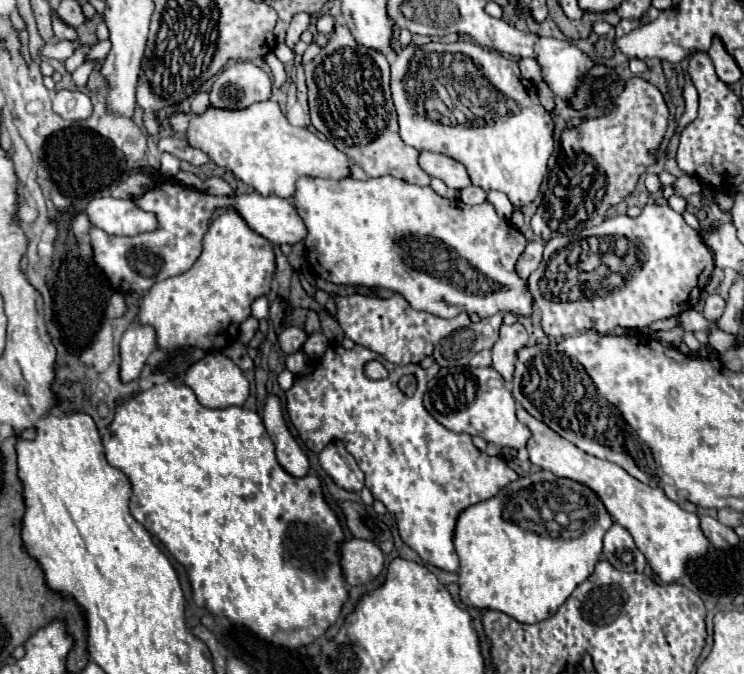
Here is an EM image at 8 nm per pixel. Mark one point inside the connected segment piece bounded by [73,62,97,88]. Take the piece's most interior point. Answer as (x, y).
(80, 76)

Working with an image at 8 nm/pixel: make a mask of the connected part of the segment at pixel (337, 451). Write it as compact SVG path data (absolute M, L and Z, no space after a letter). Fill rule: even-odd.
M343 442L327 444L319 454L319 462L337 486L353 492L359 492L363 488L363 472L357 466L355 458L345 450Z

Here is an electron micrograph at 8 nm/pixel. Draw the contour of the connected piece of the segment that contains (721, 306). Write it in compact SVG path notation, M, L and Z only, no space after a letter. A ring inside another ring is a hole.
M711 294L707 296L707 302L705 302L705 310L703 310L703 316L711 322L717 322L719 316L725 312L725 300L719 296L719 294Z

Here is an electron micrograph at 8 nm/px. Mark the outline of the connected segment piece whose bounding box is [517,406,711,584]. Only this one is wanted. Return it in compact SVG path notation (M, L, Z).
M517 406L517 418L533 432L531 440L527 442L529 458L535 466L553 472L555 476L577 480L589 486L593 492L599 494L607 512L613 516L615 522L625 526L631 536L635 538L637 548L645 554L653 572L667 584L681 580L687 574L687 562L701 558L709 552L711 542L703 534L699 526L699 514L691 514L683 510L677 502L669 500L661 488L651 488L631 474L627 474L621 466L599 460L583 450L579 450L569 440L563 440L557 432L547 428L541 420L535 420L523 406Z

